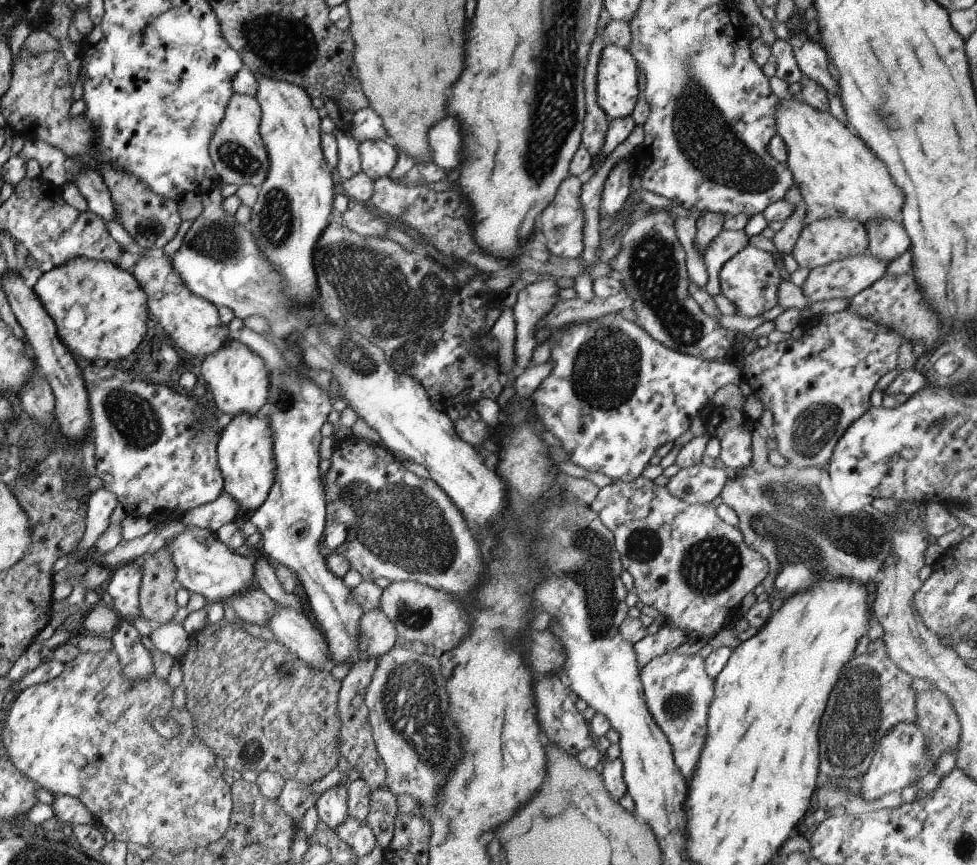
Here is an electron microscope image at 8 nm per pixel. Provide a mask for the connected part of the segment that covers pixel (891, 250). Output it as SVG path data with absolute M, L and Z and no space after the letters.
M873 218L867 222L868 251L873 258L891 263L909 249L911 242L905 228L895 220Z

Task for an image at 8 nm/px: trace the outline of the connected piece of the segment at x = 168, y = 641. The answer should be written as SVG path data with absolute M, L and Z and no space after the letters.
M179 624L153 626L148 638L153 646L173 659L179 658L189 646L189 635Z

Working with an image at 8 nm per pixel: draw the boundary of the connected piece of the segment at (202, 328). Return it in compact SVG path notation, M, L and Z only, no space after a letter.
M141 255L130 274L145 292L147 316L161 324L175 349L201 360L229 342L228 326L219 322L218 309L183 286L179 276L171 268L169 258L164 255Z

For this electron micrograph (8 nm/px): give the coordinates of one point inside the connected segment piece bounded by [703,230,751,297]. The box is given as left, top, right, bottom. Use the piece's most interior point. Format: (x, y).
(727, 243)

